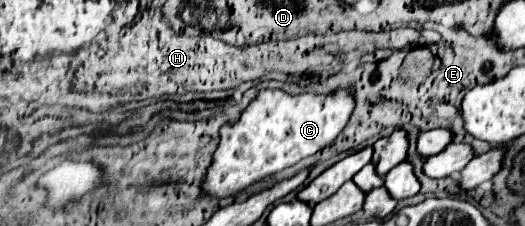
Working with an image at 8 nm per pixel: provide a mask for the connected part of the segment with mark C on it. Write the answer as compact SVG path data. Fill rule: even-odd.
M352 86L338 88L330 94L288 94L278 88L260 90L240 112L236 122L226 122L220 128L220 142L200 182L202 196L216 200L236 196L266 176L294 166L302 158L314 156L336 140L348 124L354 108L356 100Z

